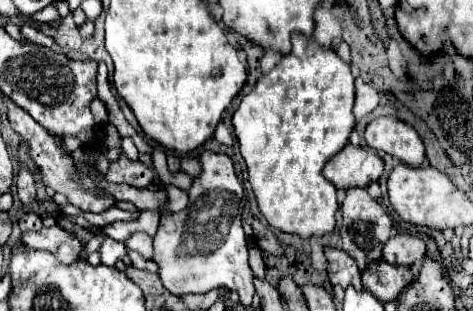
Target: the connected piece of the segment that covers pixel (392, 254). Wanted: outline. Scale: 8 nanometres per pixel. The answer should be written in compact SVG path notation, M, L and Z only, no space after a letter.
M396 234L384 244L384 260L390 264L414 264L426 254L426 244L414 234Z

